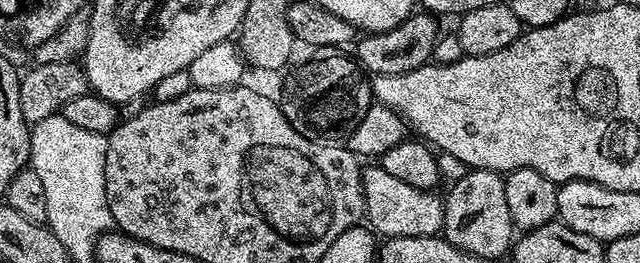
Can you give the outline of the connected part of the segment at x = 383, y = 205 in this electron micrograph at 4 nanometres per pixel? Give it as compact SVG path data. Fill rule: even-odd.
M380 166L366 167L361 174L365 195L364 219L378 237L419 238L438 235L445 227L445 202L436 191L407 186L400 178L387 174Z

